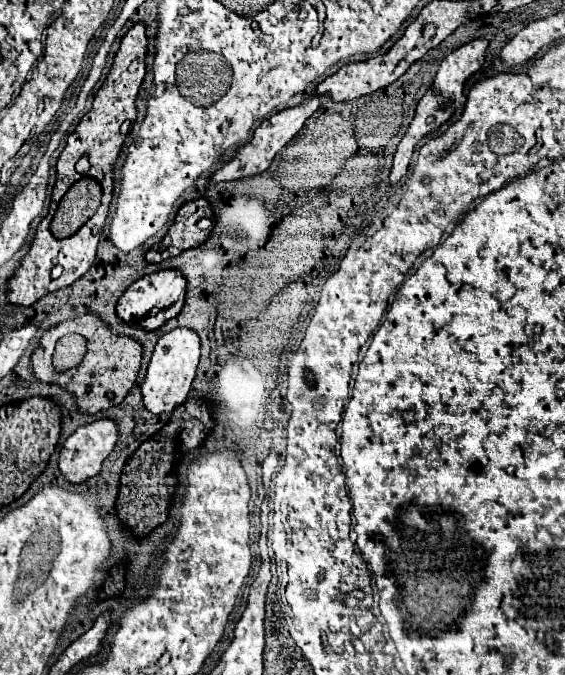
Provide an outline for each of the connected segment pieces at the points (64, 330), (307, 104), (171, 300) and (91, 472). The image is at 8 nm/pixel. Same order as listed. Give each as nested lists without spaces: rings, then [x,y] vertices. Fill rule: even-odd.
[[[88,312],[80,318],[74,318],[74,320],[64,320],[58,326],[50,328],[42,336],[40,346],[32,354],[32,366],[34,366],[36,376],[42,382],[56,382],[56,384],[66,386],[66,390],[76,396],[76,404],[78,404],[80,412],[84,412],[84,414],[96,414],[100,410],[120,404],[126,398],[126,394],[132,390],[132,386],[136,384],[136,378],[140,372],[140,362],[142,362],[142,344],[134,338],[114,334],[110,330],[110,326],[98,314],[92,314],[92,312]],[[70,332],[82,334],[88,340],[88,352],[86,352],[82,364],[78,364],[76,368],[70,368],[66,372],[58,372],[52,364],[54,346],[62,336],[66,336]]]
[[[312,92],[312,94],[308,94],[308,96],[304,98],[302,104],[298,104],[298,106],[294,106],[294,108],[286,108],[286,110],[276,112],[276,114],[272,114],[270,118],[266,118],[266,120],[254,130],[252,140],[250,140],[244,148],[240,148],[238,154],[236,154],[226,166],[222,166],[220,170],[216,170],[216,172],[212,174],[212,180],[216,180],[216,182],[226,182],[226,180],[238,180],[238,178],[246,178],[246,176],[254,176],[254,174],[264,172],[264,170],[270,166],[272,158],[278,154],[278,150],[288,144],[288,140],[304,126],[304,122],[320,108],[320,104],[322,104],[322,102],[316,98],[316,92]]]
[[[176,268],[156,270],[152,274],[138,278],[124,290],[124,294],[118,300],[116,312],[126,322],[138,322],[140,326],[146,326],[146,330],[156,330],[182,310],[184,298],[186,298],[186,286],[188,286],[188,280],[180,270]]]
[[[100,418],[80,426],[62,446],[58,466],[72,482],[84,482],[100,472],[102,462],[118,442],[118,422],[114,418]]]

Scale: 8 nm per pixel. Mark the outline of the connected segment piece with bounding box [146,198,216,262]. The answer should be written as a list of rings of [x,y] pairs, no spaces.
[[[196,198],[196,200],[182,204],[168,234],[156,246],[152,246],[152,252],[150,250],[146,252],[146,260],[148,262],[162,262],[164,258],[176,256],[182,250],[200,246],[210,236],[210,230],[202,232],[198,228],[198,220],[204,216],[216,218],[214,208],[206,198]]]

